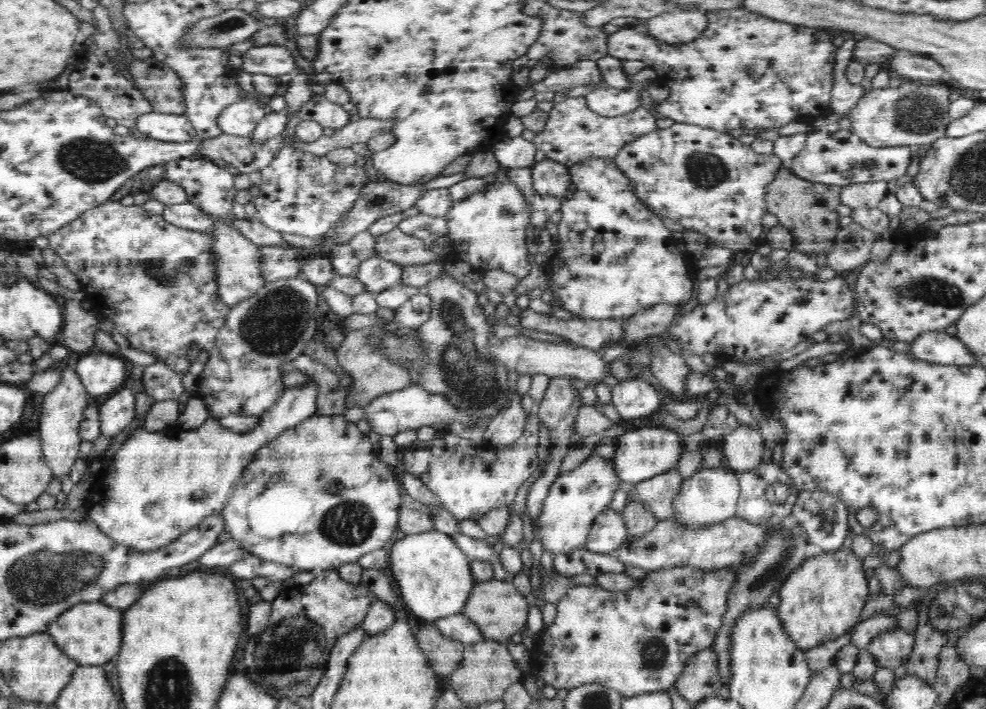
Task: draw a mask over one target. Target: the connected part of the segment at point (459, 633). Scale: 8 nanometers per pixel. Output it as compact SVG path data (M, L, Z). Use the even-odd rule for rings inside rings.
M461 613L436 619L430 624L433 624L446 638L458 640L465 645L484 640L480 629Z

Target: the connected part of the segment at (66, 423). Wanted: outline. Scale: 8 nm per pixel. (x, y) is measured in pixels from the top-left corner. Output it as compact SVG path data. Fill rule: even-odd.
M68 366L62 371L62 377L62 382L52 392L43 395L37 426L46 464L54 478L60 480L69 475L70 468L78 458L79 446L83 441L79 435L79 422L82 420L84 408L88 406L89 398L76 370L71 370Z

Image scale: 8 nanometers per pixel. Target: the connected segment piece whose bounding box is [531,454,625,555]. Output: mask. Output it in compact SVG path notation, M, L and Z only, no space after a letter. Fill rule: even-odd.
M595 454L572 471L558 474L558 478L548 488L541 516L534 523L531 522L534 536L537 535L542 541L542 550L555 555L584 548L594 518L603 511L607 512L620 486L625 484L616 475L612 459Z

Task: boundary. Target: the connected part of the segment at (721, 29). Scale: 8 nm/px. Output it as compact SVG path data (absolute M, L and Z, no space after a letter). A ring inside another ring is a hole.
M737 8L730 10L710 10L706 11L708 16L708 26L704 30L702 36L698 36L696 40L692 42L686 42L686 44L680 44L680 46L672 46L671 44L664 44L659 40L656 40L653 36L650 36L646 29L641 25L631 26L625 25L621 27L619 31L608 34L608 54L622 60L640 60L646 64L650 69L657 72L657 76L664 74L670 76L668 82L670 86L670 95L668 99L661 103L653 102L651 108L661 114L663 118L670 118L674 122L682 124L697 124L702 128L713 128L718 132L730 132L730 130L736 130L736 128L749 128L750 130L758 130L764 128L768 130L771 128L778 129L789 122L794 122L798 118L806 118L808 115L816 115L821 110L832 110L830 106L831 90L834 88L834 68L836 63L837 46L832 43L832 37L830 37L824 29L808 28L805 26L796 26L794 24L780 22L774 20L760 13L752 13L746 9Z

